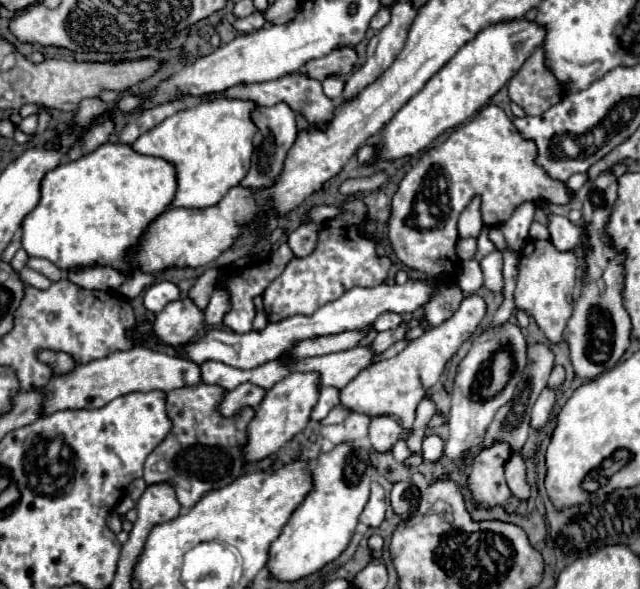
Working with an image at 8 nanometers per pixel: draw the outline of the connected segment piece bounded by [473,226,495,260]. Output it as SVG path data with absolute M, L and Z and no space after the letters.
M485 226L483 228L483 232L479 234L479 238L477 238L477 252L475 252L475 260L483 260L487 254L491 254L493 250L495 250L495 246L493 246L493 242L487 238L487 232L489 232L489 228Z

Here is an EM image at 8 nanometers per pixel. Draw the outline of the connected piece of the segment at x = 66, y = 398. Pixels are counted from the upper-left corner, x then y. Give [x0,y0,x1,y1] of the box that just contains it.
[43,344,201,416]

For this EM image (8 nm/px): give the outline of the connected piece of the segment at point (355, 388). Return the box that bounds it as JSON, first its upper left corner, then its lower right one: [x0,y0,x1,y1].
[339,294,487,426]

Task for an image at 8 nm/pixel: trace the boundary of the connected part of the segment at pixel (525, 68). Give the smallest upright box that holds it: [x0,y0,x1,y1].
[507,48,563,116]

